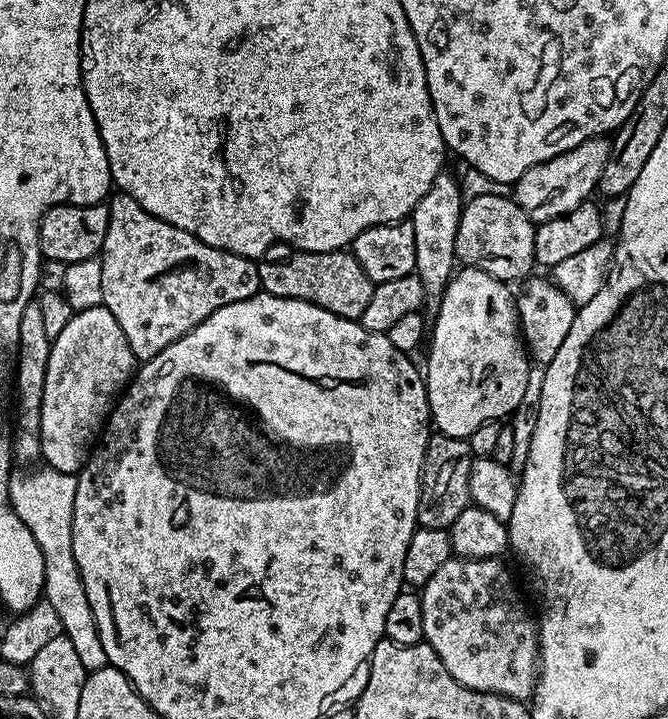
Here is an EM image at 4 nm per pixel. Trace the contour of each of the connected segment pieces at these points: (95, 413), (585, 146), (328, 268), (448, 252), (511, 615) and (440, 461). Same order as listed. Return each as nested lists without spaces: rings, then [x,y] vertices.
[[[101,306],[72,312],[69,317],[60,333],[52,336],[50,362],[46,362],[46,386],[42,386],[40,407],[40,455],[47,467],[76,474],[91,456],[94,441],[103,432],[112,407],[137,371],[138,361],[130,350],[130,342],[126,342],[126,334],[122,334],[122,326],[118,326],[118,318],[114,318],[108,308]]]
[[[603,136],[582,142],[582,146],[574,146],[574,150],[566,150],[566,154],[558,154],[558,158],[550,158],[522,174],[522,178],[514,185],[514,199],[518,206],[532,219],[535,225],[545,224],[547,220],[558,218],[562,214],[570,214],[579,204],[585,203],[588,196],[600,187],[602,170],[606,170],[611,143]]]
[[[299,250],[291,253],[285,260],[261,259],[258,263],[258,278],[260,287],[267,295],[291,300],[305,300],[314,306],[322,306],[322,310],[330,310],[330,314],[338,314],[347,320],[359,321],[360,316],[370,303],[370,294],[374,287],[371,278],[362,270],[358,258],[354,258],[351,251],[339,252],[302,252]]]
[[[442,174],[438,178],[434,178],[434,186],[430,186],[430,190],[426,190],[426,194],[420,199],[410,217],[414,226],[414,246],[416,247],[416,271],[414,275],[420,279],[424,287],[424,312],[430,318],[434,318],[440,309],[444,287],[452,279],[454,269],[458,264],[456,235],[458,234],[460,214],[466,203],[461,196],[461,181],[456,176],[448,175]]]
[[[500,558],[491,560],[447,560],[434,578],[426,582],[419,593],[422,602],[424,640],[442,658],[442,666],[462,686],[479,692],[493,692],[509,700],[528,702],[536,688],[540,638],[538,624],[528,613],[528,604],[520,597],[512,572]]]
[[[432,434],[428,437],[424,469],[420,475],[417,525],[422,528],[451,528],[454,518],[470,507],[470,466],[474,457],[467,439]]]

